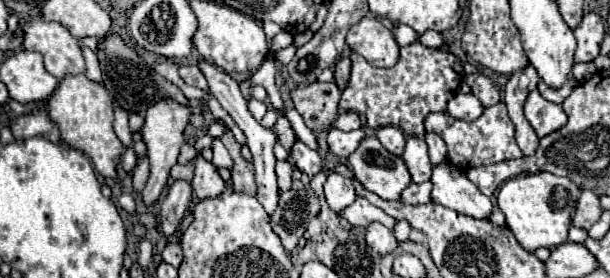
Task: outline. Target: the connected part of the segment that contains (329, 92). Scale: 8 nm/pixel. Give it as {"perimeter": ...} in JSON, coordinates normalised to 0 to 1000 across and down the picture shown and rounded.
{"perimeter":[[[515,295],[475,324],[475,353],[489,410],[498,424],[498,446],[515,475],[528,475],[544,453],[554,410],[557,324],[551,295]]]}

